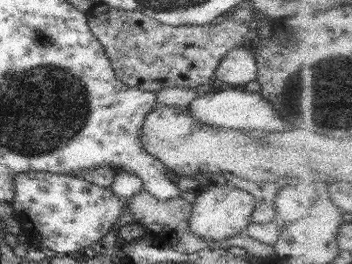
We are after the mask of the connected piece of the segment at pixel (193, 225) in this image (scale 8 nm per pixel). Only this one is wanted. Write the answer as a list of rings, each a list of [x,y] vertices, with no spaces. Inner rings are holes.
[[[213,181],[204,191],[196,194],[188,219],[188,228],[191,234],[196,234],[204,240],[221,241],[234,234],[244,233],[244,229],[250,223],[252,209],[254,200],[251,194],[236,186],[220,186],[217,181]]]

